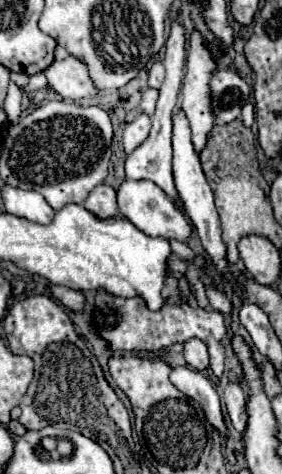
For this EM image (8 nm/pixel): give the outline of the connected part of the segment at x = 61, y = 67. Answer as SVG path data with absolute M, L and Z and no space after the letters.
M75 57L53 61L53 65L45 69L45 75L47 85L65 101L81 101L85 97L99 95L97 89L93 89L89 73L85 73L85 65L81 65Z

